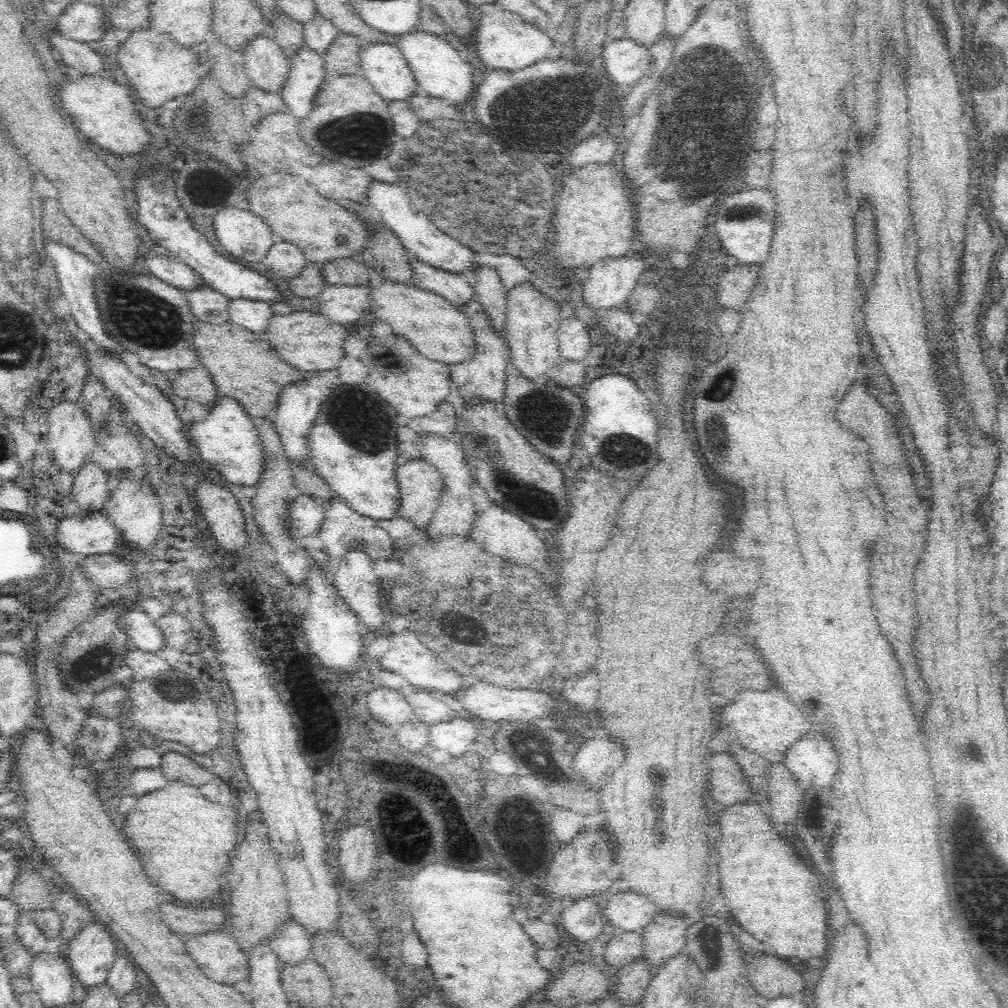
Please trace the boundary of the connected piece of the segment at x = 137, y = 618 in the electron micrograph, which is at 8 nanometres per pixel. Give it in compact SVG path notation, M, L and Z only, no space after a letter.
M142 610L124 611L118 615L117 625L125 634L127 649L160 652L163 641L161 632L152 624Z

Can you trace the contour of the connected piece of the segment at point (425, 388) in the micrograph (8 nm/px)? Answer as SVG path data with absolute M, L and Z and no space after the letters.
M388 334L385 338L369 335L361 359L367 366L366 386L370 386L398 415L409 418L428 416L439 402L446 399L450 390L449 365L430 360L404 338Z

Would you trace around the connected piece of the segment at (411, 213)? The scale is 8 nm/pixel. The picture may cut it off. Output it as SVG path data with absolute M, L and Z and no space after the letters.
M374 181L368 186L365 194L364 204L372 206L380 214L381 223L390 229L400 241L404 254L408 257L416 257L426 264L430 264L444 271L465 274L467 277L474 270L474 253L464 246L459 240L440 232L427 216L418 212L418 209L411 206L405 189L400 188L400 183L388 183Z

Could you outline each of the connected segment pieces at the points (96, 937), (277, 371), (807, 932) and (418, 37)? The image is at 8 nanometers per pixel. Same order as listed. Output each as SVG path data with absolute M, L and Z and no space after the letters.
M97 922L84 926L82 932L69 943L65 953L69 968L86 992L107 983L116 961L114 950L111 934Z
M195 317L192 323L192 351L196 353L198 366L208 371L215 384L217 396L227 396L237 400L250 418L266 418L270 412L274 412L281 388L303 377L302 372L278 360L262 334L249 332L248 329L235 325L230 320L212 323Z
M718 752L716 754L712 754L708 756L708 794L707 800L708 802L714 806L719 804L724 807L722 812L714 813L716 815L716 820L718 820L718 824L721 824L721 830L725 832L725 839L720 840L718 842L718 856L716 860L718 860L718 866L720 866L720 886L722 886L722 894L724 894L724 898L726 898L726 904L728 904L728 912L732 914L732 918L740 924L740 928L744 930L744 932L748 932L748 934L752 934L752 936L756 936L756 940L758 942L762 942L762 944L766 944L766 946L770 946L772 950L774 950L774 954L779 958L800 958L800 960L806 960L806 958L812 958L812 956L816 956L816 958L824 958L824 950L828 949L826 946L826 910L824 910L824 902L822 902L822 894L820 894L820 884L818 884L818 878L798 860L798 856L794 854L794 850L792 850L792 846L786 842L786 840L780 840L778 838L778 834L776 834L776 830L783 831L780 828L774 828L770 823L769 816L767 813L767 808L765 804L760 799L752 798L752 792L750 791L750 786L746 783L746 778L744 778L744 774L742 770L737 766L736 762L733 761L733 756L727 752Z
M422 30L401 34L396 41L416 81L415 92L407 101L420 122L456 116L454 104L470 100L472 94L472 65L467 63L464 54L456 51L442 36Z

